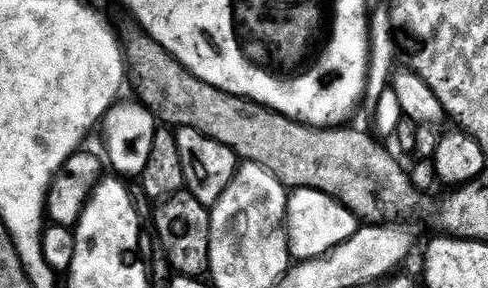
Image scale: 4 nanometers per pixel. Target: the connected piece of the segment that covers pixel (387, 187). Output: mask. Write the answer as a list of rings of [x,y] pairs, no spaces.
[[[135,27],[127,38],[122,38],[121,46],[125,58],[126,80],[140,97],[137,99],[138,104],[150,112],[156,122],[175,129],[201,131],[201,135],[232,149],[240,162],[265,167],[265,171],[272,173],[288,190],[312,189],[329,195],[368,226],[394,226],[396,223],[405,223],[401,221],[407,221],[422,211],[425,195],[420,189],[413,187],[410,172],[399,166],[398,159],[383,146],[386,144],[382,140],[374,136],[371,138],[359,129],[347,129],[351,127],[316,129],[304,125],[301,121],[294,121],[265,105],[221,91],[193,75],[173,54],[165,51],[161,43],[144,33],[142,28]]]

